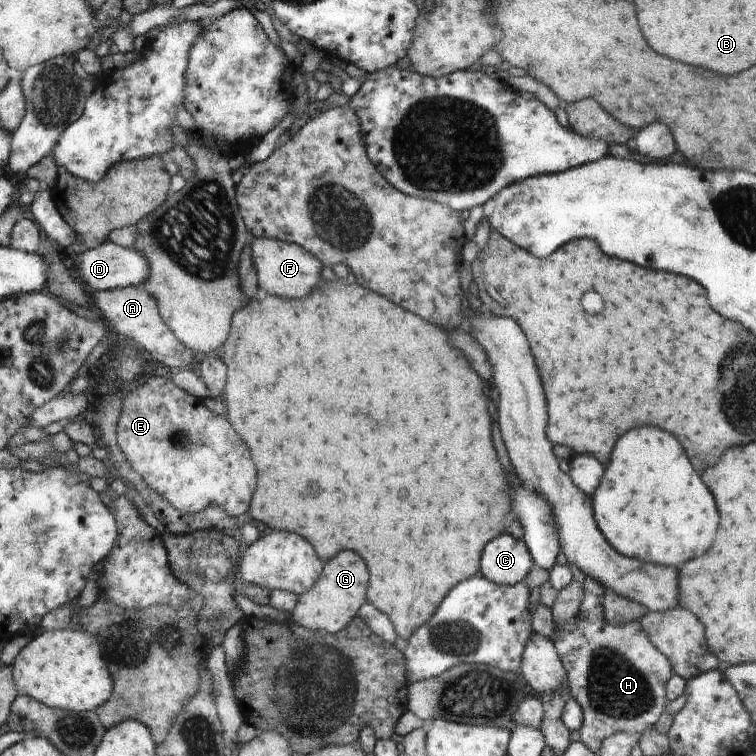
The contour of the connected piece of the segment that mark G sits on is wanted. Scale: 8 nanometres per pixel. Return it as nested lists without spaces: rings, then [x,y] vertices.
[[[344,550],[342,554],[338,554],[338,558],[326,561],[325,572],[308,593],[300,595],[297,608],[290,612],[290,620],[306,629],[340,633],[356,617],[358,608],[366,602],[366,590],[368,570],[362,558],[350,550]]]

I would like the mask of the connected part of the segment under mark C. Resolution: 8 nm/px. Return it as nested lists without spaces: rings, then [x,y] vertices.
[[[508,532],[498,535],[482,550],[482,575],[495,583],[513,585],[525,582],[532,568],[533,555],[525,542],[514,540]]]

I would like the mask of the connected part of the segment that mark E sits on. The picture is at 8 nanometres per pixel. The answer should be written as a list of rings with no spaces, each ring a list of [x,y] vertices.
[[[146,375],[138,386],[124,391],[122,412],[117,424],[117,445],[148,486],[182,513],[195,515],[209,507],[218,507],[237,518],[250,506],[250,498],[256,488],[256,468],[246,444],[232,430],[226,418],[210,411],[203,399],[177,387],[171,375],[164,378]]]

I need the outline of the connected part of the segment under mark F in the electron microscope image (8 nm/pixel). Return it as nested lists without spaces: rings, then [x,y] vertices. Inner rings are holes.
[[[255,237],[250,239],[249,245],[252,247],[253,261],[257,267],[257,282],[261,293],[284,298],[304,298],[318,286],[323,264],[321,259],[310,254],[305,247],[276,238]]]

